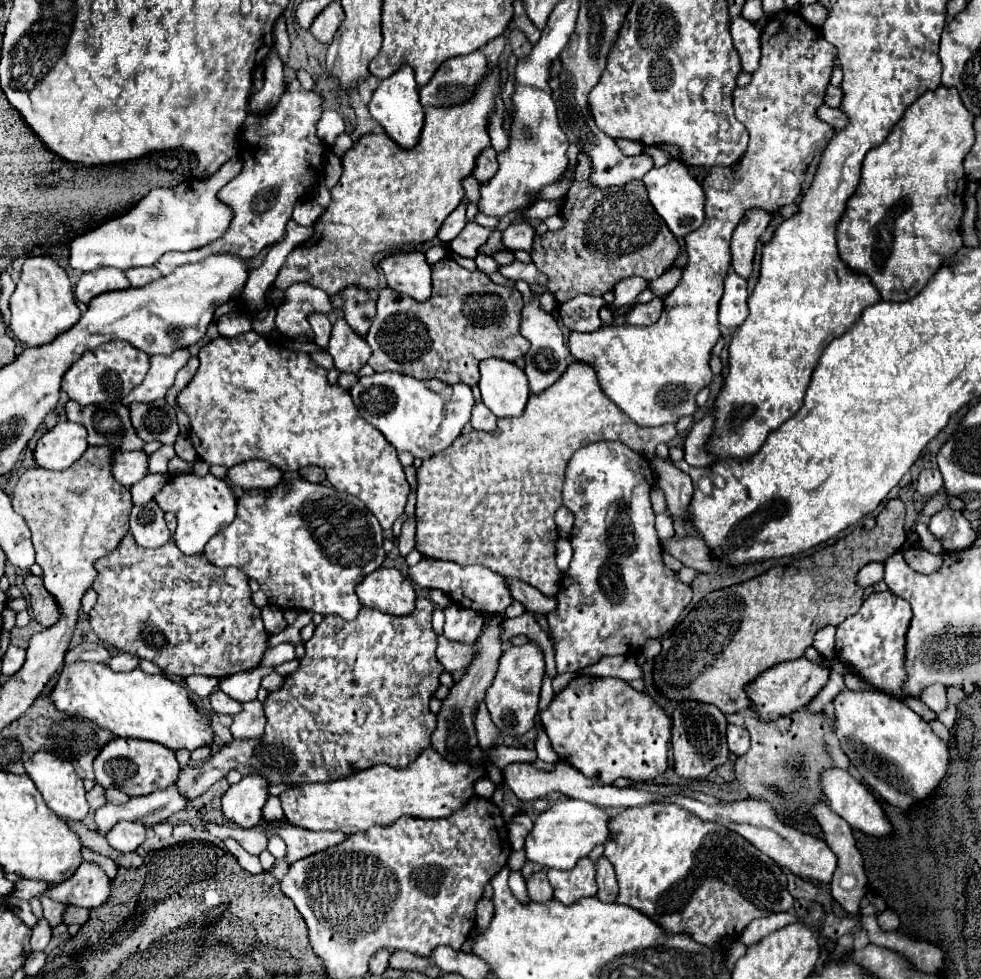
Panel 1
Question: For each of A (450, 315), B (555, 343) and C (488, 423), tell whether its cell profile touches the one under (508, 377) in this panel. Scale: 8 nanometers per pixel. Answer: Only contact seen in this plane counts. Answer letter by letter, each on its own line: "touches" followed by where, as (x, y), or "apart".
A: touches (491, 357)
B: touches (527, 379)
C: touches (489, 409)

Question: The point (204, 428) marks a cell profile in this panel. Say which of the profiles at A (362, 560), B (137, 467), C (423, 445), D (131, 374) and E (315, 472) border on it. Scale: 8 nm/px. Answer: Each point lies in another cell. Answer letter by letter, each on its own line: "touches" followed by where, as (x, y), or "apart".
A: touches (360, 501)
B: apart
C: touches (371, 423)
D: apart
E: touches (318, 467)

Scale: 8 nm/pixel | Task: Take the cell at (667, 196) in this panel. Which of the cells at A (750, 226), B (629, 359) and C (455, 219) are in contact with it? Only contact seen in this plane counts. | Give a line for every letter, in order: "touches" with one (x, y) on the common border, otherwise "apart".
A: apart
B: touches (703, 210)
C: apart

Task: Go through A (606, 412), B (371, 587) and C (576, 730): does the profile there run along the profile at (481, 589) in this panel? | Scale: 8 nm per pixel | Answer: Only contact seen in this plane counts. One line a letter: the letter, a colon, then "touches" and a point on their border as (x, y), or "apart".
A: touches (465, 565)
B: touches (411, 581)
C: apart

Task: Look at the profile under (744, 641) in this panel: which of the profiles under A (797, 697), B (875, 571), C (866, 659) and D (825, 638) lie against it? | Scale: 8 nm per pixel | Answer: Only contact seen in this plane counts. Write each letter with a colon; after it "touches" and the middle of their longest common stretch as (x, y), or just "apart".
A: touches (763, 671)
B: touches (860, 569)
C: touches (850, 615)
D: touches (820, 629)

